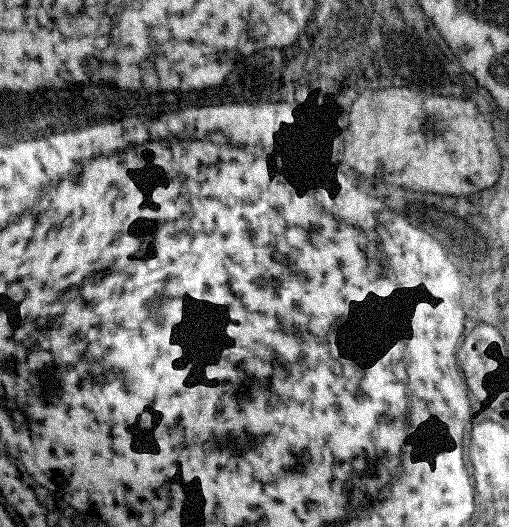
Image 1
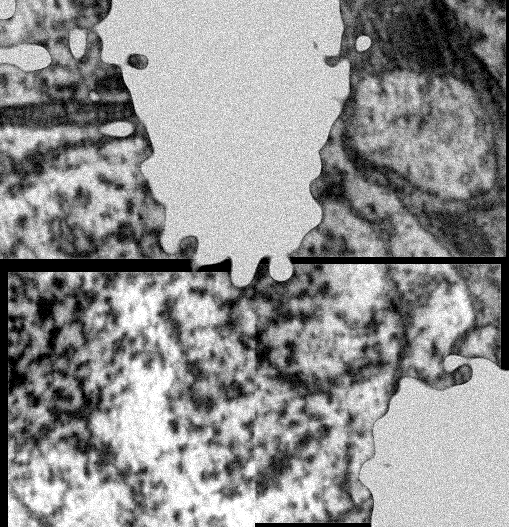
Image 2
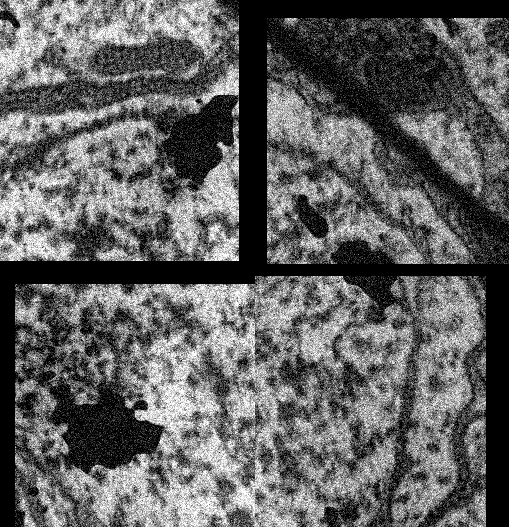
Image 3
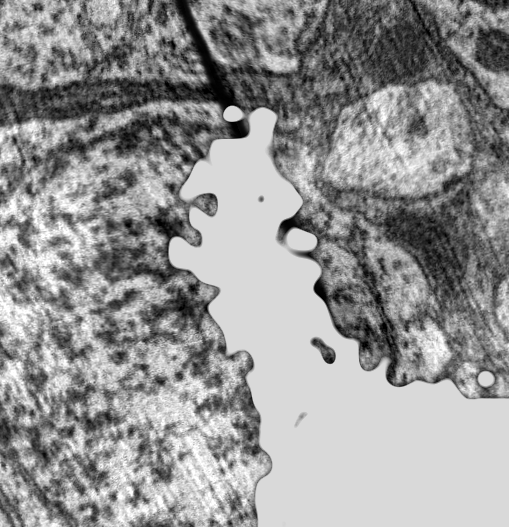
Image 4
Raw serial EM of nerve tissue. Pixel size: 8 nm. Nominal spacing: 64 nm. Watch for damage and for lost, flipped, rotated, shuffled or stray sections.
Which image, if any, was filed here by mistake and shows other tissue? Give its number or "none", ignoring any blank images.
none

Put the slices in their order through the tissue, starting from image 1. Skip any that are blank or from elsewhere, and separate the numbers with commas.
1, 4, 2, 3

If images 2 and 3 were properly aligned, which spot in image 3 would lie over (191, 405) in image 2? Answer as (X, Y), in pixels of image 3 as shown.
(212, 395)

